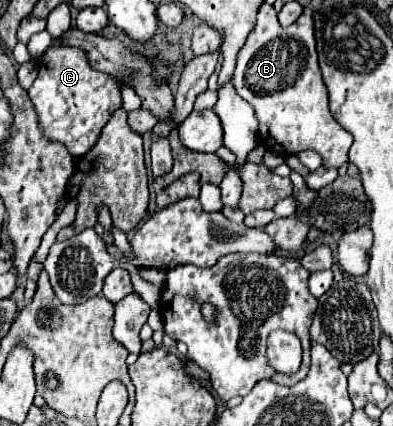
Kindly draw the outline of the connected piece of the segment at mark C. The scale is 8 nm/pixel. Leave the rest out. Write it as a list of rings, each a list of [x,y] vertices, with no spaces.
[[[48,48],[38,60],[38,78],[28,90],[28,96],[36,106],[40,128],[46,136],[66,144],[70,154],[82,156],[92,150],[92,144],[96,144],[96,132],[102,132],[112,112],[122,104],[118,82],[116,76],[92,70],[80,48]]]

